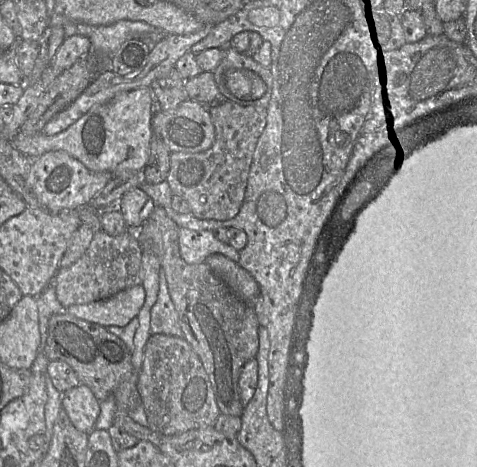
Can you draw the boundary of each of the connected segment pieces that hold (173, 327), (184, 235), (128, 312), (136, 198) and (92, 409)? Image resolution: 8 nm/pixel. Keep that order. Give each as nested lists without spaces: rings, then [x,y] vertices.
[[[161,268],[159,271],[159,292],[157,301],[151,309],[151,335],[164,334],[185,339],[179,324],[178,313],[171,300],[166,274]]]
[[[180,227],[180,255],[187,264],[205,263],[211,254],[222,254],[239,264],[240,254],[229,244],[218,240],[211,231],[195,231]]]
[[[137,285],[104,300],[71,305],[65,311],[77,318],[104,327],[125,327],[133,318],[137,317],[145,302],[145,297],[144,287]]]
[[[134,188],[127,192],[120,201],[120,212],[128,229],[140,227],[149,219],[156,205],[142,189]]]
[[[80,383],[62,393],[61,405],[77,430],[89,434],[95,429],[100,401],[86,385]]]

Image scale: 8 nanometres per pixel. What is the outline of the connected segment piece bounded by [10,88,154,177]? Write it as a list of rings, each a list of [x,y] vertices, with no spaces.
[[[149,88],[123,92],[110,101],[92,108],[61,133],[53,136],[46,136],[42,133],[35,136],[25,136],[19,133],[10,142],[16,150],[31,159],[37,159],[50,151],[65,151],[94,172],[109,172],[114,177],[143,173],[149,160],[150,143],[154,134],[151,126],[152,102],[153,95]]]

